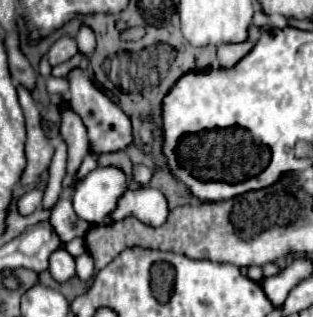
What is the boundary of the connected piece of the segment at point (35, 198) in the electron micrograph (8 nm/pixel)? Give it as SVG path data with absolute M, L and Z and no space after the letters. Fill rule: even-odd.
M33 189L29 193L25 193L19 201L17 201L17 209L21 215L31 215L35 209L41 207L43 201L43 191L41 189Z

